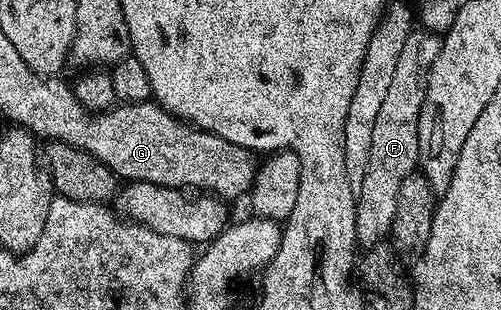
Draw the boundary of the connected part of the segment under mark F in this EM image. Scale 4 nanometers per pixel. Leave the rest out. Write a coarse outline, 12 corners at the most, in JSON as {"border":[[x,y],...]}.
{"border":[[442,37],[398,51],[356,194],[356,239],[391,234],[420,163],[418,125]]}

